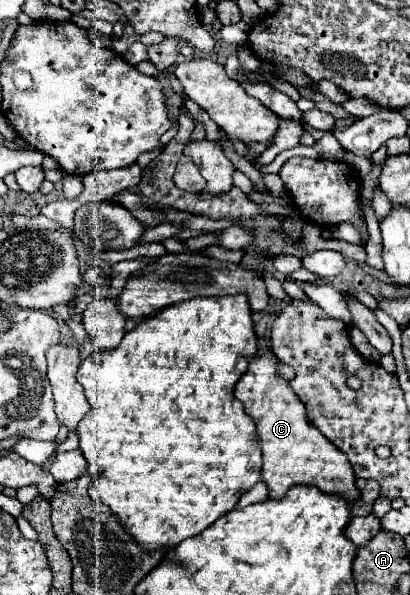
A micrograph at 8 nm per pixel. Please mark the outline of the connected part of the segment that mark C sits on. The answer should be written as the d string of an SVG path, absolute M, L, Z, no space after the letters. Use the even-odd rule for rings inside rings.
M271 350L249 358L249 368L235 384L235 398L243 402L245 414L257 424L263 448L261 480L269 486L269 496L281 498L295 484L313 484L327 494L339 494L347 502L357 500L355 474L341 450L333 446L307 418L305 404L277 370L277 358Z

